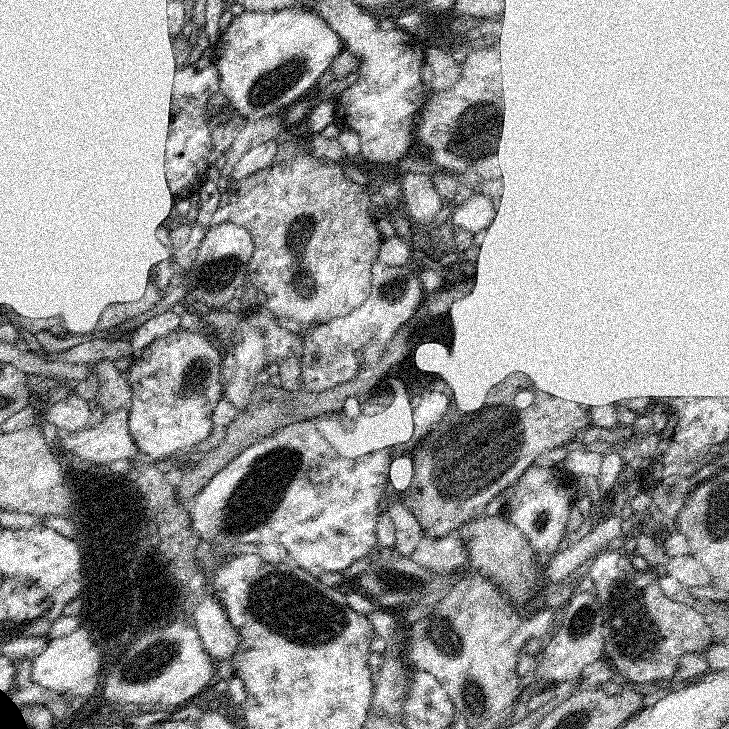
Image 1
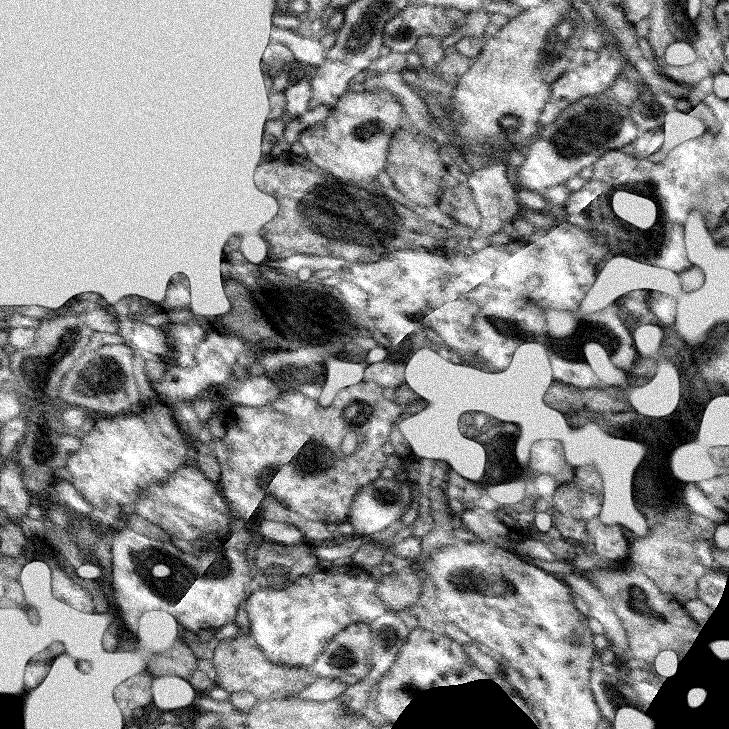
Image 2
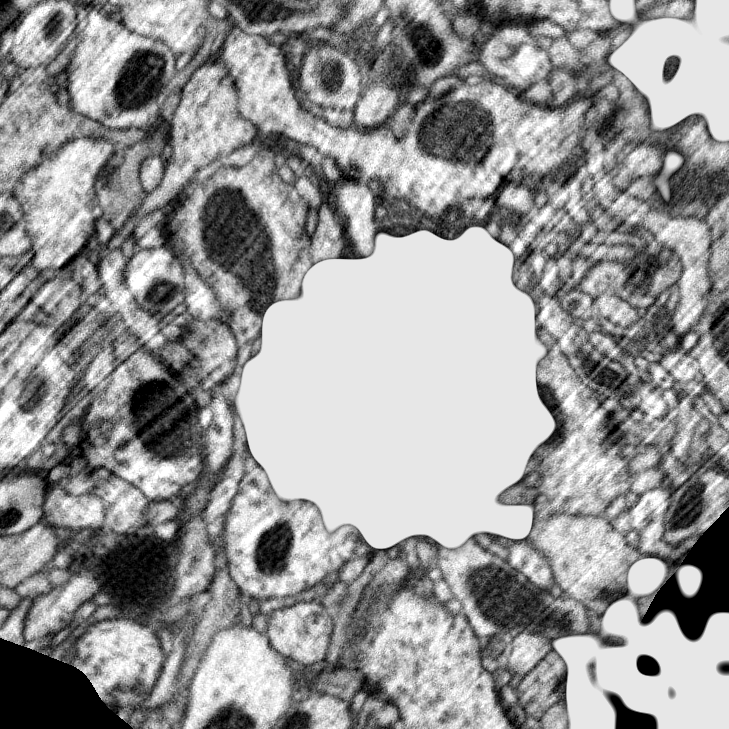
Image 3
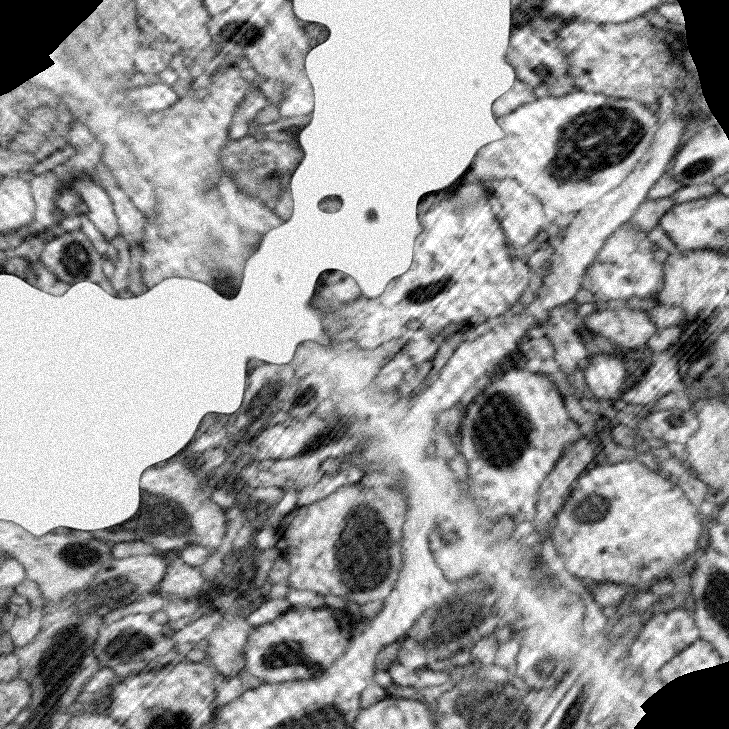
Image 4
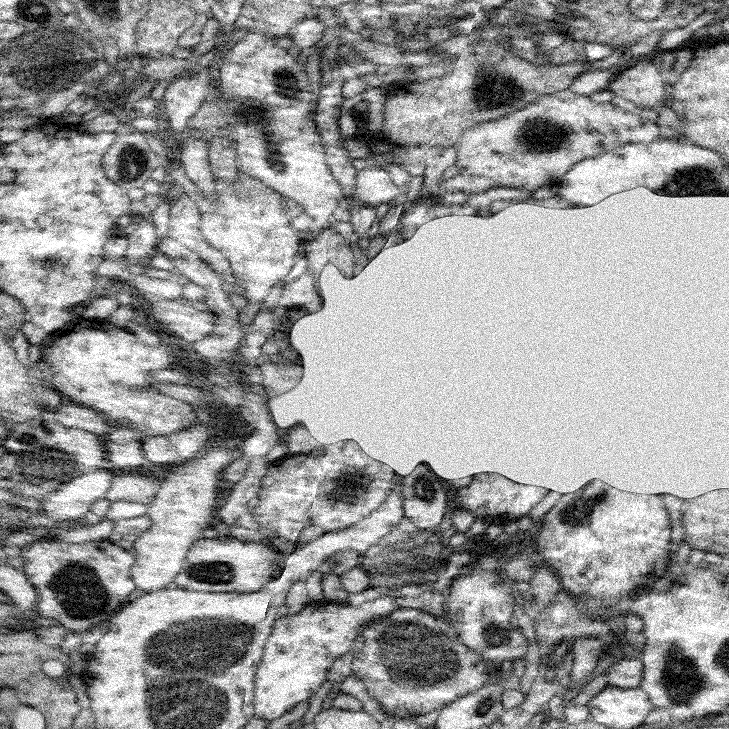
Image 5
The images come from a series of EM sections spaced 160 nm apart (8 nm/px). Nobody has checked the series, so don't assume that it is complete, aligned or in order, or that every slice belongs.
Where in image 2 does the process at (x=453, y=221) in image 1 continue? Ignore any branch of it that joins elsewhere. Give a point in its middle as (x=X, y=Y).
(x=154, y=341)

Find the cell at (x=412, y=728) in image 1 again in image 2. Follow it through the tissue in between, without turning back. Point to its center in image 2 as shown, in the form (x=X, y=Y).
(x=596, y=79)

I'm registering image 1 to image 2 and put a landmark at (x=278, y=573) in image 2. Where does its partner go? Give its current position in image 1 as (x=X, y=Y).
(x=227, y=127)

